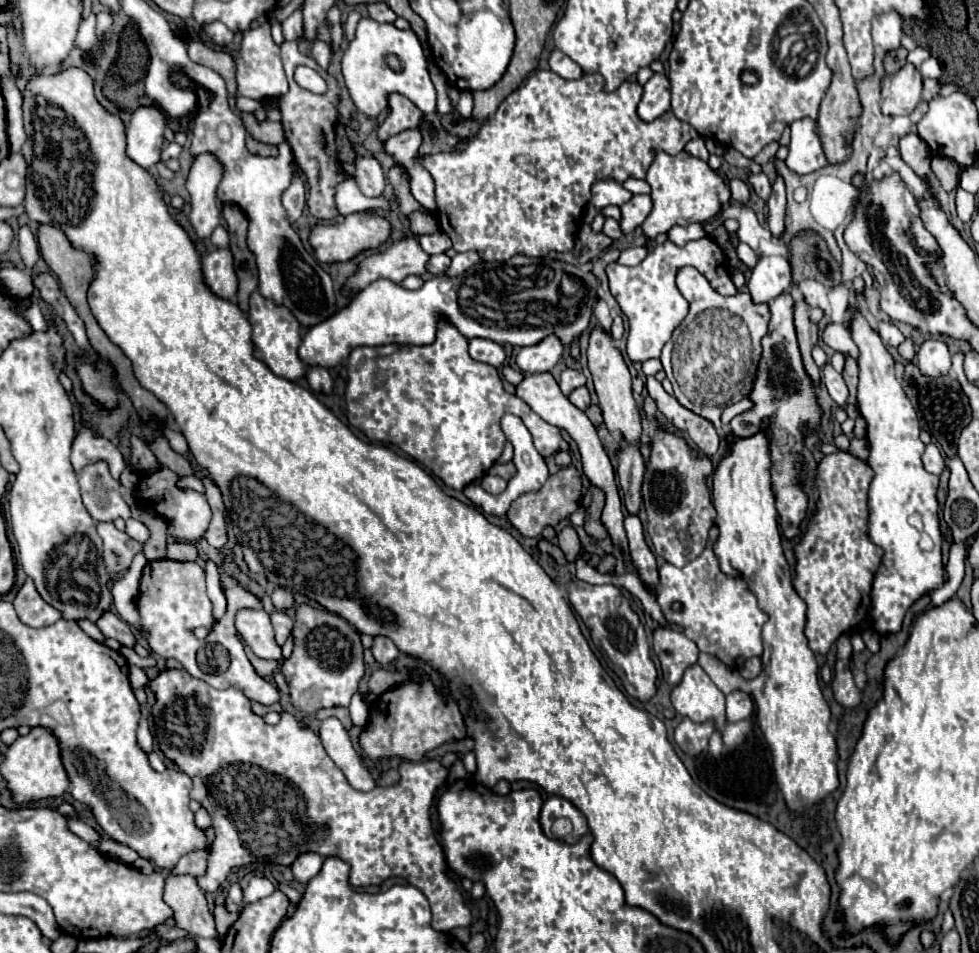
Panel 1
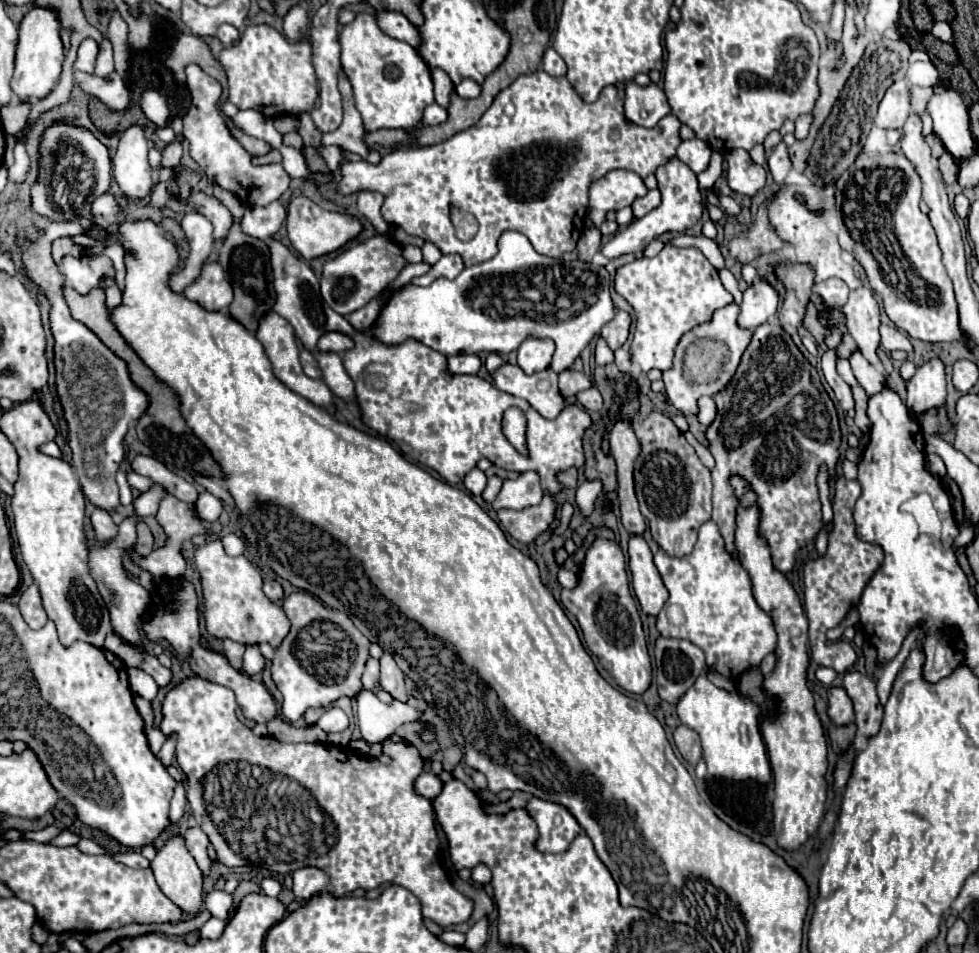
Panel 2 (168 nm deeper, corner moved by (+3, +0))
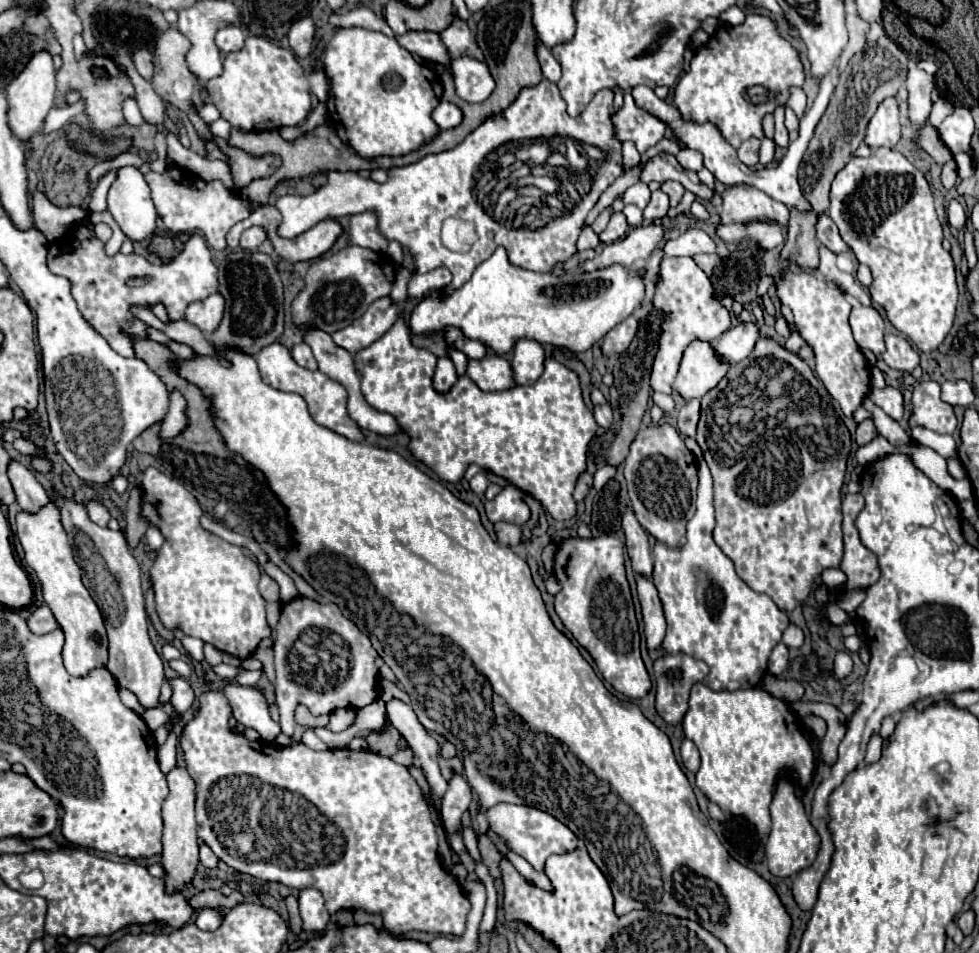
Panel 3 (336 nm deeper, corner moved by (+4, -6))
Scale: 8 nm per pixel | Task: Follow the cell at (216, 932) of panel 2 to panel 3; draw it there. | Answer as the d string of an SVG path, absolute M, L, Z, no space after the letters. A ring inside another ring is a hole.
M203 908L203 910L197 914L195 924L197 924L201 930L205 930L205 932L213 932L213 930L217 930L217 928L221 926L221 918L219 918L219 914L217 914L213 908Z

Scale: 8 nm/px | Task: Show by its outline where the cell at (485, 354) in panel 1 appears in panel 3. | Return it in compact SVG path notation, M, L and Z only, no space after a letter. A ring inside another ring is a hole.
M447 356L439 358L437 368L435 368L435 376L433 376L435 388L437 388L439 392L447 392L447 390L457 382L457 378L459 378L459 376L457 376L457 372L455 372L453 362L451 362Z

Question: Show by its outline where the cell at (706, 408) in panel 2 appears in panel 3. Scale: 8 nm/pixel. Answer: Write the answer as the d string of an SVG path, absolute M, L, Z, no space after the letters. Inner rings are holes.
M699 400L687 402L687 404L681 408L681 412L679 412L679 420L677 420L679 432L693 438L693 436L695 436L695 430L697 430L699 416L701 416L701 404L699 404Z

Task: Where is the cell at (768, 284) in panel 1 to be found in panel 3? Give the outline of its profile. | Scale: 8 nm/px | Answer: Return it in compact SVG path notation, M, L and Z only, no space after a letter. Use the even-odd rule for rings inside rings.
M739 322L723 332L715 344L717 352L729 364L741 362L753 350L753 344L759 338L759 324L757 322Z

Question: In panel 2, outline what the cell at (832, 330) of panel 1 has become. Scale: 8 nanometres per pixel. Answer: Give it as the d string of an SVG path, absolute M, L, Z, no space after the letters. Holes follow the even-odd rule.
M854 352L854 354L852 354L850 364L852 364L852 370L854 370L856 380L858 380L860 386L868 392L868 396L880 394L880 392L884 390L884 386L886 386L884 374L880 374L874 366L870 366L860 352Z

